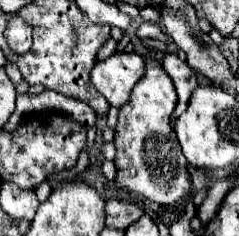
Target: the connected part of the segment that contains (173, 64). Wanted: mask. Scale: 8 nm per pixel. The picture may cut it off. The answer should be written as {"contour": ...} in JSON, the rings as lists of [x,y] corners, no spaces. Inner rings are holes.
{"contour":[[[167,53],[167,55],[165,55],[163,67],[165,67],[165,71],[169,73],[169,77],[173,79],[173,85],[175,85],[175,89],[177,89],[177,97],[179,97],[177,107],[175,107],[175,111],[173,111],[173,115],[171,115],[171,125],[173,125],[173,121],[187,109],[189,97],[191,97],[191,93],[195,91],[195,87],[197,87],[199,83],[197,83],[195,71],[193,71],[185,61],[181,61],[175,53]]]}

